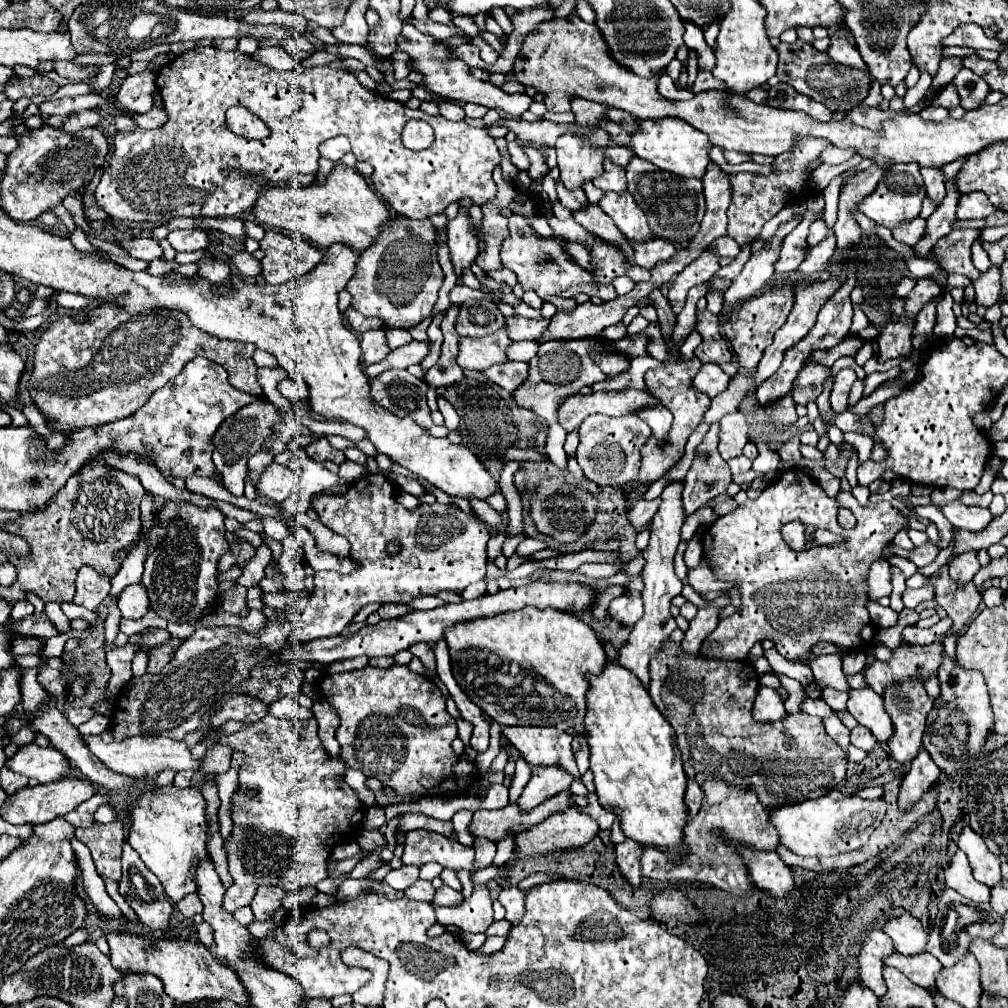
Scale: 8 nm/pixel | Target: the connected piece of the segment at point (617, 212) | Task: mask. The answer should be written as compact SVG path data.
M605 192L599 200L599 206L603 208L605 214L609 214L613 218L613 222L617 224L617 228L631 240L647 240L653 236L653 232L649 230L649 224L645 220L645 212L641 212L641 208L637 208L637 202L633 200L633 196L627 192Z

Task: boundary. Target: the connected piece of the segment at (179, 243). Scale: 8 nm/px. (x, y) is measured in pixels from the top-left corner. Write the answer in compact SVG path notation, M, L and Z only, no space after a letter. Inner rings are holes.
M173 230L167 234L167 240L177 252L203 250L209 244L207 232L203 232L203 230Z

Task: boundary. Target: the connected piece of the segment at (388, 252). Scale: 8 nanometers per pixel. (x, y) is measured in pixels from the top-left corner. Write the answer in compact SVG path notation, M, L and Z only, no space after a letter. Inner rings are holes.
M393 216L381 236L377 236L373 248L365 248L357 260L357 272L347 284L347 292L353 296L351 306L365 316L383 318L387 328L409 330L423 322L437 302L437 292L443 284L443 270L437 260L435 228L431 220L409 220Z

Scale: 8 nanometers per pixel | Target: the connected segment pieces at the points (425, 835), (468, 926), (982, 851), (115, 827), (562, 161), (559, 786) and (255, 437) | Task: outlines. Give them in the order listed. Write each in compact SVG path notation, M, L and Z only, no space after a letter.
M413 830L405 834L405 854L403 864L423 866L427 862L437 862L443 868L451 870L469 870L473 872L475 850L459 844L455 838L447 838L429 830Z
M485 884L477 885L474 887L473 896L467 898L461 906L455 906L455 908L435 906L435 914L437 914L437 924L441 926L455 924L463 932L471 932L471 934L485 932L493 924L489 890Z
M969 826L963 828L957 846L967 854L969 866L973 870L973 876L987 886L995 886L1001 882L1001 870L999 870L999 860L989 852L985 846L985 840L973 832Z
M121 822L99 824L89 828L77 828L77 840L81 840L93 854L97 872L105 878L121 880L121 846L125 840L125 826Z
M565 132L557 138L555 150L557 150L557 164L561 170L561 182L567 188L579 188L579 186L583 186L585 180L593 180L595 176L599 176L603 172L605 146L591 146L587 140L581 140L581 138L573 136L571 132Z
M555 766L533 768L533 776L525 786L523 794L519 796L517 806L523 814L527 814L539 804L543 804L547 798L553 798L559 792L569 790L571 782L573 782L573 776L563 768L555 768Z
M257 400L255 406L245 406L233 416L229 416L213 434L213 462L217 470L223 474L223 486L233 494L233 496L243 496L243 482L247 474L247 460L259 452L263 446L265 438L271 434L271 426L279 420L279 412L271 402Z

